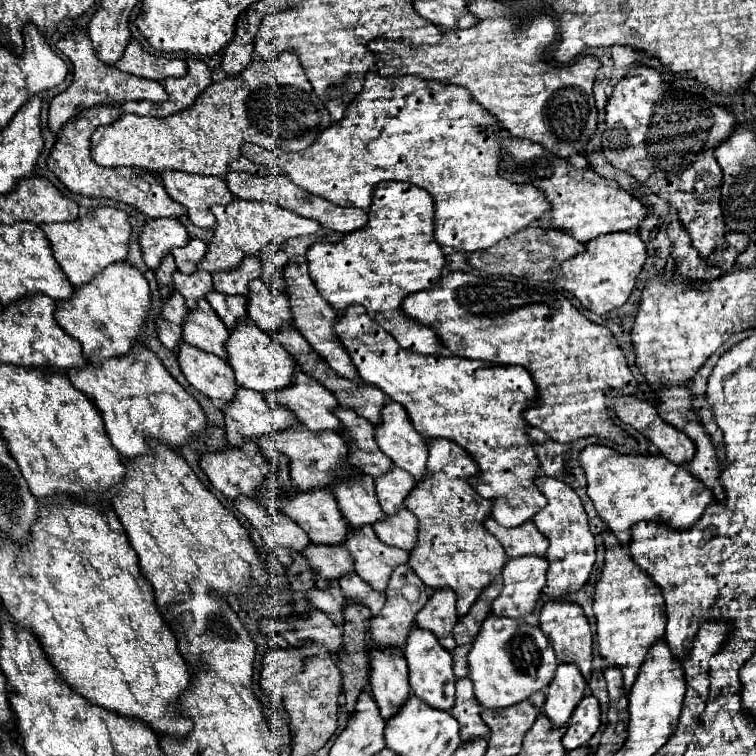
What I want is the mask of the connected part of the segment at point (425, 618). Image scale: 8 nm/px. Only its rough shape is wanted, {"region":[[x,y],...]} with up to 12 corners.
{"region":[[435,590],[415,618],[455,650],[455,592]]}

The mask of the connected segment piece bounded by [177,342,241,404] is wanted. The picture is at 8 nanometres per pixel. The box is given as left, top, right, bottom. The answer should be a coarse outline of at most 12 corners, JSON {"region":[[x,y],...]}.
{"region":[[181,342],[187,382],[229,404],[241,388],[223,358]]}

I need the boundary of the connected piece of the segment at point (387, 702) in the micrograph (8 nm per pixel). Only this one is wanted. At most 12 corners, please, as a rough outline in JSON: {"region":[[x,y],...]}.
{"region":[[371,652],[371,692],[393,718],[411,688],[403,652]]}

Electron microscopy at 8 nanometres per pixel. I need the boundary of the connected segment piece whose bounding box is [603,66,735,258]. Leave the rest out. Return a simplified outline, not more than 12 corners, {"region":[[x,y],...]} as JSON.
{"region":[[651,66],[617,82],[603,152],[725,246],[713,148],[733,112]]}

